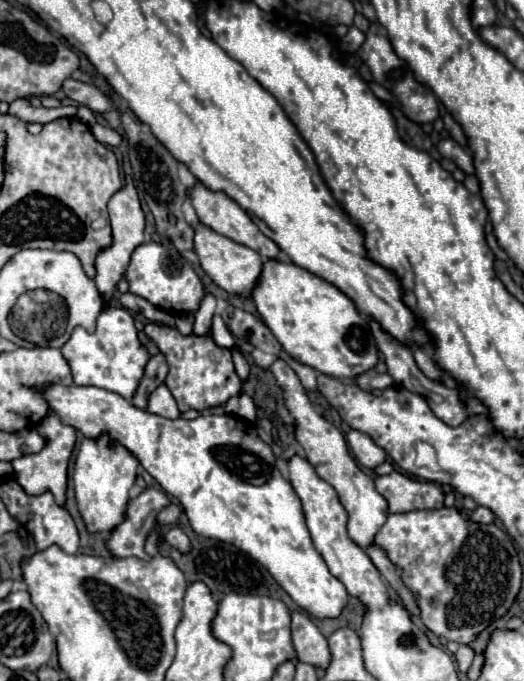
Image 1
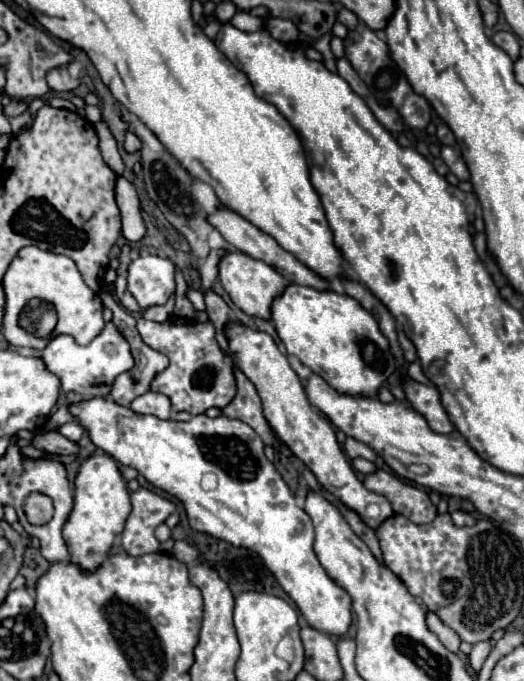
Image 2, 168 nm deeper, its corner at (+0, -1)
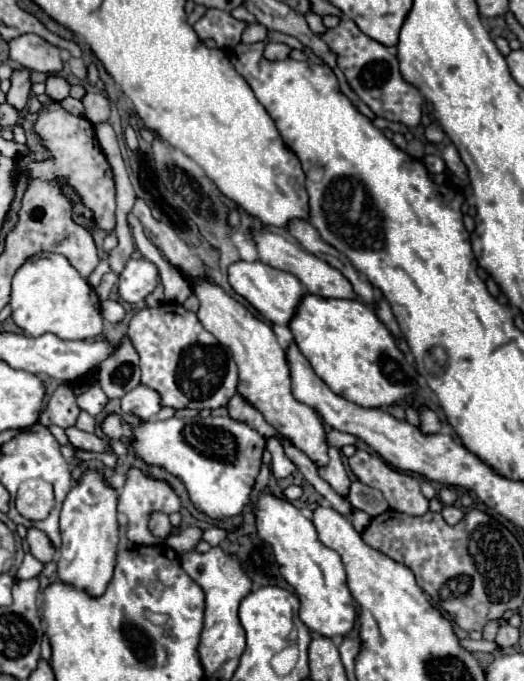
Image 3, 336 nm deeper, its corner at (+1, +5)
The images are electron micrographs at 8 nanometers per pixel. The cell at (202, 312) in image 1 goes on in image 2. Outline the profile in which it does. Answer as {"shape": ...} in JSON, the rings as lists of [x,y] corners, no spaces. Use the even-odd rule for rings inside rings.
{"shape":[[[212,249],[210,251],[210,255],[206,257],[206,261],[200,265],[200,291],[202,293],[206,293],[206,291],[210,291],[212,287],[214,287],[214,281],[216,281],[216,277],[218,277],[218,269],[216,269],[216,265],[218,265],[218,261],[220,261],[220,257],[224,255],[224,249]]]}

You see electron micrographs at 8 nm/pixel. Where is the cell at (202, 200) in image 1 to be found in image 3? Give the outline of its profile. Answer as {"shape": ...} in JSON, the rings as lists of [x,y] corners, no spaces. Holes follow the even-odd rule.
{"shape":[[[255,231],[255,241],[257,241],[257,251],[259,251],[259,259],[275,269],[287,271],[291,275],[295,275],[307,293],[311,295],[319,295],[319,297],[331,297],[331,299],[357,299],[349,279],[343,277],[343,273],[335,267],[331,267],[329,263],[323,263],[323,259],[307,253],[299,243],[295,243],[289,237],[283,235],[275,235],[269,231]]]}

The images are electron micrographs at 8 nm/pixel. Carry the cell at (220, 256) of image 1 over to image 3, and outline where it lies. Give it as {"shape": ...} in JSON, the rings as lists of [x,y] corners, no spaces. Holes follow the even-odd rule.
{"shape":[[[239,261],[233,263],[229,267],[229,283],[233,285],[233,289],[243,295],[265,319],[269,319],[271,323],[277,325],[289,325],[289,321],[293,319],[297,305],[303,301],[305,297],[305,289],[299,283],[299,279],[291,273],[273,269],[261,261],[255,263],[247,263],[247,261]]]}

